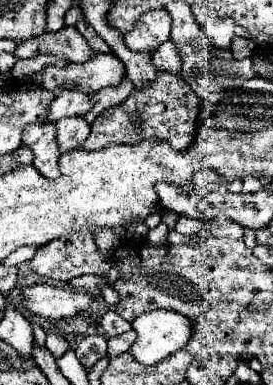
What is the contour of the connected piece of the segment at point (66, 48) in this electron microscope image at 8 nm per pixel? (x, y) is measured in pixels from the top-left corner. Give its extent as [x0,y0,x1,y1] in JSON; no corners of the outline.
[16,27,94,63]

